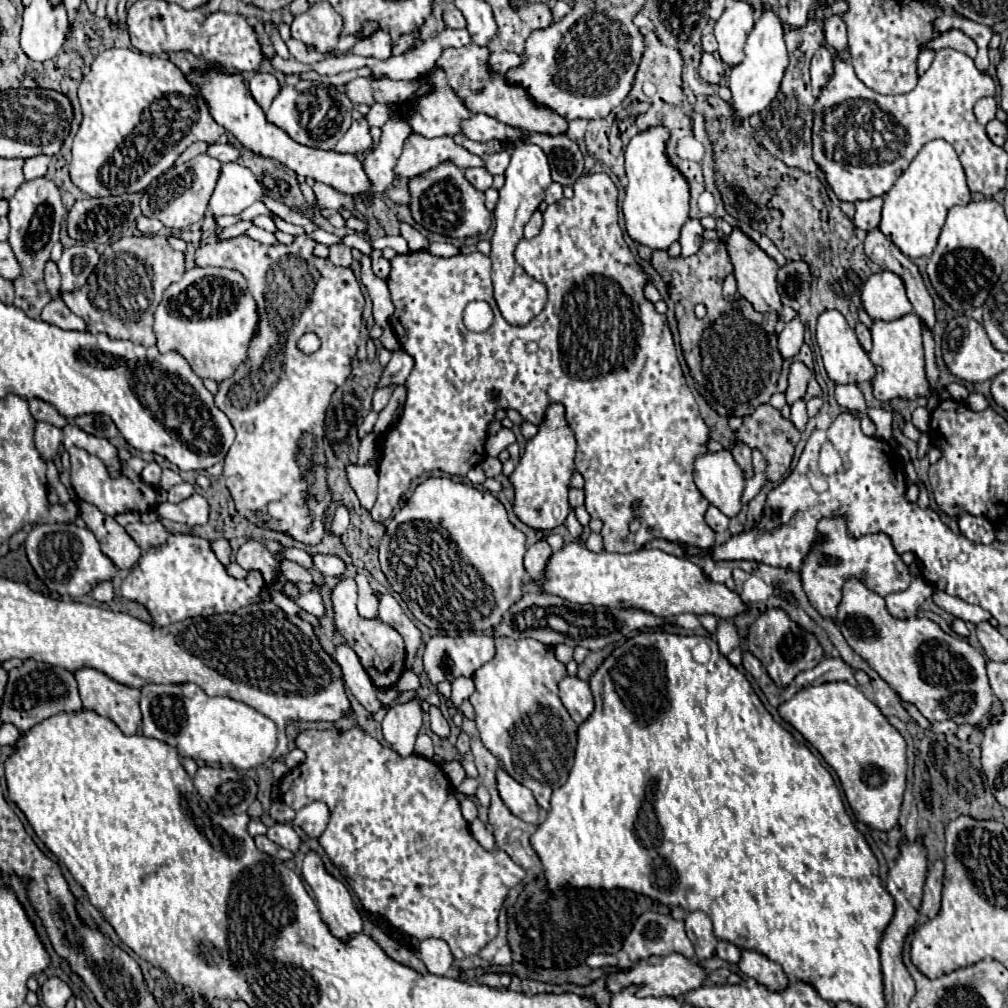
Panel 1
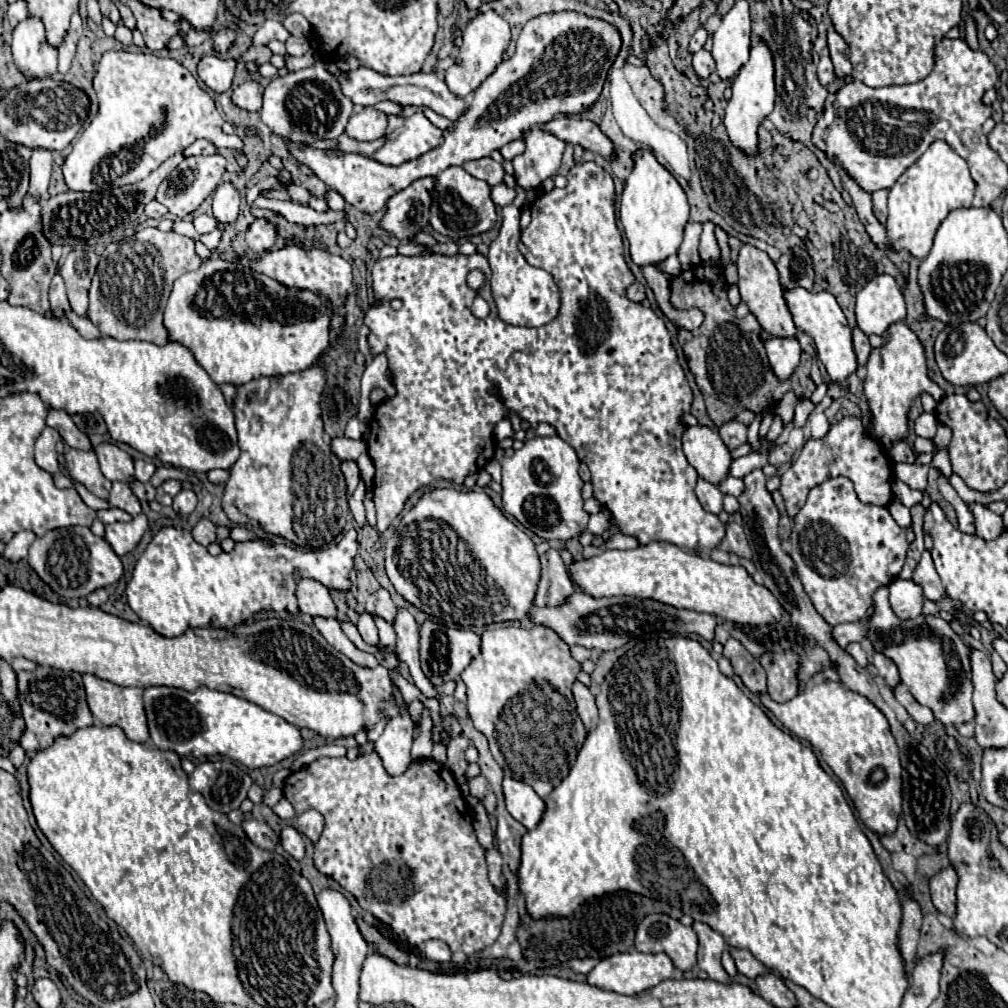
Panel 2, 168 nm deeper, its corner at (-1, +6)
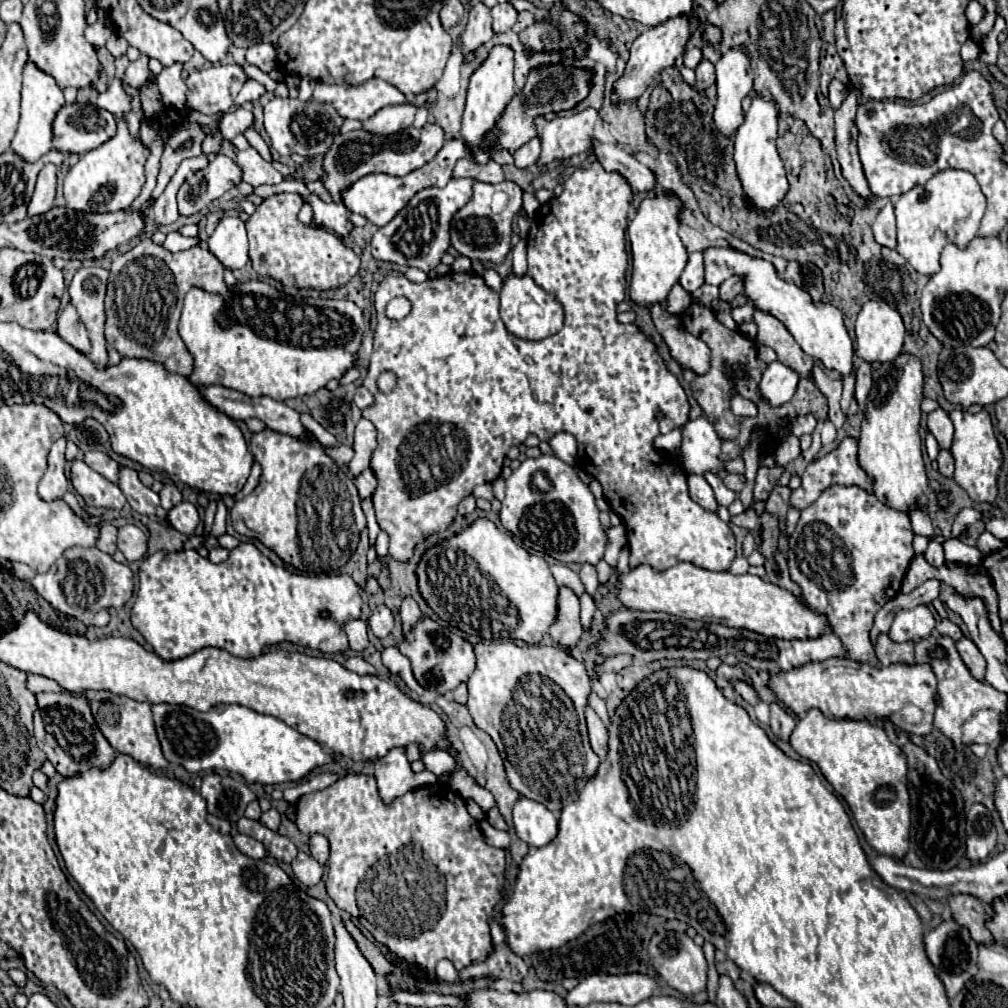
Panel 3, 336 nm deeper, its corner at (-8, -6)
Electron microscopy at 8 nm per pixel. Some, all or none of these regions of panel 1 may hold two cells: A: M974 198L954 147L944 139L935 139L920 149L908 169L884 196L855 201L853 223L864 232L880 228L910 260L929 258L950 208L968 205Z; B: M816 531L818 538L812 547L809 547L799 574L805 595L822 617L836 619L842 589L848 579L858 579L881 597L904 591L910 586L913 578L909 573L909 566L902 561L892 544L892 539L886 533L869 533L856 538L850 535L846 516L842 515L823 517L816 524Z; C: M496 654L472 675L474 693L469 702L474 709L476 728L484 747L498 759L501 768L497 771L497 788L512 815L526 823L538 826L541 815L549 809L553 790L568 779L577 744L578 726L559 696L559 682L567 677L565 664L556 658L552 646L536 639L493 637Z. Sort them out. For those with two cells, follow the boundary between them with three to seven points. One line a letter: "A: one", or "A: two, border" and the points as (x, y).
A: two, border (883, 196), (880, 212), (879, 227)
B: one
C: two, border (501, 768), (529, 789), (542, 811)

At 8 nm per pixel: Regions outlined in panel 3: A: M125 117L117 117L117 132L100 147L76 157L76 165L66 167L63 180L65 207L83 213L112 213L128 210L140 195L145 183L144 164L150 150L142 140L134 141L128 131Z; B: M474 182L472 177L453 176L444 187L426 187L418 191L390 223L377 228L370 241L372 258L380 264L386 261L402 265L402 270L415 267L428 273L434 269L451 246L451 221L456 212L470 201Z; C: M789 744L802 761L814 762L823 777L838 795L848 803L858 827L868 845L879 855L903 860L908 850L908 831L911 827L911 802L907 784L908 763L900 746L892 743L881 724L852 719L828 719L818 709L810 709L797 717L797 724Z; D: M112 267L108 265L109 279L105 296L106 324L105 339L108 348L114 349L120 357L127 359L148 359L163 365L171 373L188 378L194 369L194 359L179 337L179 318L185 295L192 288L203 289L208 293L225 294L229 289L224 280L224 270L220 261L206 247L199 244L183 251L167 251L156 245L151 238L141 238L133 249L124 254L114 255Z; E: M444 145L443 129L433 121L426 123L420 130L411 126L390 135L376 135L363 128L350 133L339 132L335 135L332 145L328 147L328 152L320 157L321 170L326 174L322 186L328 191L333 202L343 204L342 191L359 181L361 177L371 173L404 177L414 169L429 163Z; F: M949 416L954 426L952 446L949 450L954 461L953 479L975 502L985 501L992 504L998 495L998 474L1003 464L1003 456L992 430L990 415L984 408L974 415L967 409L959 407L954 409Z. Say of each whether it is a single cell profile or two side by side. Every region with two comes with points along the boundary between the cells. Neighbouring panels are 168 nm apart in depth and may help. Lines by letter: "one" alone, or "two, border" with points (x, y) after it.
A: one
B: one
C: one
D: one
E: one
F: one

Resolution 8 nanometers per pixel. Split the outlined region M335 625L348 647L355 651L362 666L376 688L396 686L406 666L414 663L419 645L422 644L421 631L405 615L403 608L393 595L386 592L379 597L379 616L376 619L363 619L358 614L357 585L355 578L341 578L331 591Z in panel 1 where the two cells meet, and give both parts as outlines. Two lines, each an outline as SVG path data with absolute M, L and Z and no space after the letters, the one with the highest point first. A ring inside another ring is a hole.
M341 578L331 591L331 597L334 605L333 611L335 612L335 625L348 647L352 648L360 658L360 662L374 682L374 686L376 688L396 686L406 667L405 645L400 634L389 626L385 626L380 618L363 619L363 617L360 617L356 609L357 585L355 578Z
M388 592L379 597L378 618L385 623L385 626L389 626L400 634L405 645L405 664L411 666L414 663L419 645L422 644L421 631L405 615L396 598Z

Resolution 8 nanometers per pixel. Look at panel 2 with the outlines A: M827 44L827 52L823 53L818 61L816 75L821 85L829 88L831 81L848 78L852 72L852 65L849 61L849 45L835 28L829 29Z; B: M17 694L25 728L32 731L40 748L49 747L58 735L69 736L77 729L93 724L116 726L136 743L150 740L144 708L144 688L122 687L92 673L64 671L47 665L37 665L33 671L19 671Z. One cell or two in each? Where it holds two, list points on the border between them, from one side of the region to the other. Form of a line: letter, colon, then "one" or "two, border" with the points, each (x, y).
A: two, border (828, 52), (834, 75), (837, 79)
B: two, border (82, 674), (81, 679), (85, 700), (95, 722)

